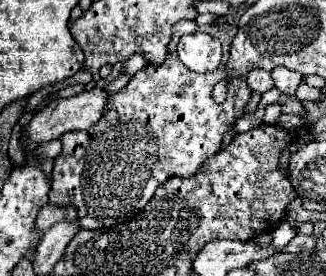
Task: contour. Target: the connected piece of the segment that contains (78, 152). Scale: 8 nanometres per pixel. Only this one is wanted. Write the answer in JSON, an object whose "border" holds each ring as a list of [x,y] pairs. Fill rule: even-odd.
{"border":[[[183,20],[175,24],[171,42],[169,42],[169,54],[161,66],[147,66],[139,70],[129,84],[113,94],[107,100],[107,106],[103,110],[103,118],[91,126],[91,130],[73,130],[63,134],[61,144],[63,152],[55,158],[53,166],[53,184],[49,192],[51,204],[75,204],[79,212],[79,224],[85,230],[99,230],[109,228],[113,224],[119,224],[131,216],[135,216],[153,196],[159,184],[169,180],[171,176],[185,176],[189,178],[199,170],[199,166],[207,160],[207,156],[213,156],[221,148],[223,134],[235,124],[235,120],[243,114],[245,106],[251,100],[251,88],[247,86],[245,78],[233,78],[229,80],[229,90],[225,102],[217,104],[211,96],[213,86],[219,80],[227,78],[227,58],[229,58],[229,46],[237,34],[237,26],[233,24],[213,24],[213,26],[199,26],[191,20]],[[185,32],[211,32],[211,36],[219,38],[223,42],[223,60],[221,66],[211,74],[195,74],[185,64],[181,64],[177,56],[177,42]]]}

